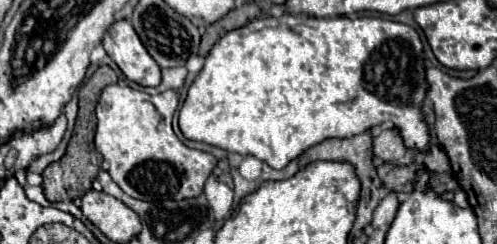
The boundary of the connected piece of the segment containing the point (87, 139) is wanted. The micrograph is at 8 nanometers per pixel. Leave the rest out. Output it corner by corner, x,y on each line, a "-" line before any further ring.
103,65
99,67
93,77
83,83
83,87
79,89
79,115
77,115
77,125
75,125
75,131
73,131
73,137
69,141
69,147
67,147
67,153
63,155
63,159
59,161
59,169
45,169
43,171
43,191
45,191
45,197
55,203
55,201
65,201
65,199
77,199
77,197
83,197
89,189
91,189
91,183
93,179
97,177
99,169
101,169
101,153
95,149
95,143
93,143
93,135
95,135
95,105
99,101
99,95
103,91
103,87
111,85
111,83
117,83
117,75
111,67

